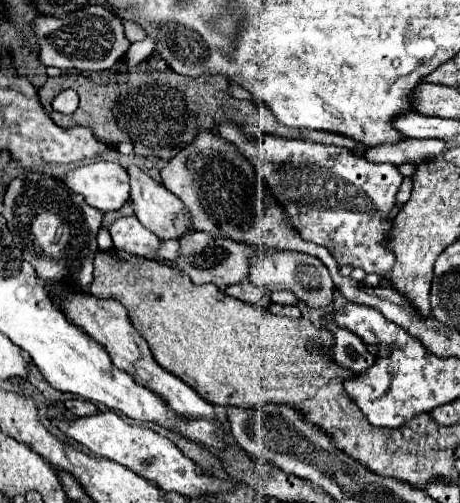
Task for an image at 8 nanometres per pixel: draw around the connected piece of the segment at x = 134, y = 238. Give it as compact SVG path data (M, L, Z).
M135 215L121 217L109 227L115 249L155 259L161 247L161 239L139 223Z

